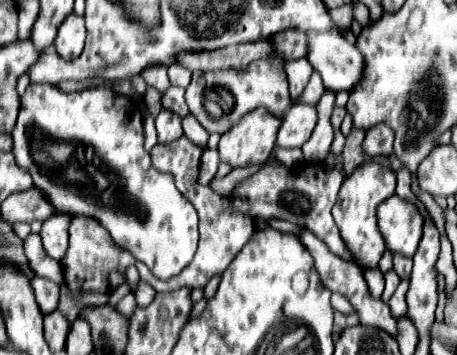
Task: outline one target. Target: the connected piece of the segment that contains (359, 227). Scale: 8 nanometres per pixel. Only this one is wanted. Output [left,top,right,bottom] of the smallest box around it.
[332,161,396,269]

